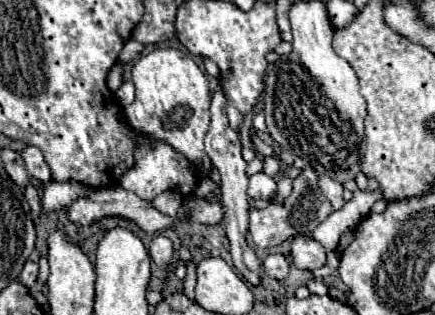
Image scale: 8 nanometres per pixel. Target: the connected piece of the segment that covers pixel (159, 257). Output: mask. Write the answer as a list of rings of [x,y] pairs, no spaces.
[[[155,235],[149,245],[149,255],[159,267],[169,267],[173,259],[173,243],[165,235]]]

